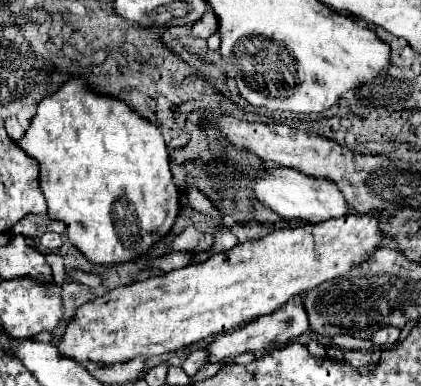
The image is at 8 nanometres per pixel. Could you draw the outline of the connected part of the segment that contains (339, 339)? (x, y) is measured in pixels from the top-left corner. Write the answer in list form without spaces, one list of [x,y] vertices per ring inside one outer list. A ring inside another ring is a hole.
[[[336,335],[332,338],[335,347],[342,350],[370,350],[372,341],[355,338],[351,335]]]

